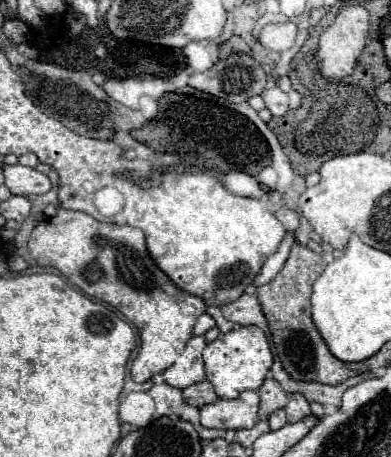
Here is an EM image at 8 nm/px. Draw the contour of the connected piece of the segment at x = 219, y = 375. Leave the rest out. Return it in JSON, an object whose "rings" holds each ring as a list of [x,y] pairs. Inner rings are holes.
{"rings":[[[240,326],[218,336],[204,348],[206,378],[220,398],[238,398],[244,390],[258,390],[272,366],[272,352],[264,332],[258,326]]]}

